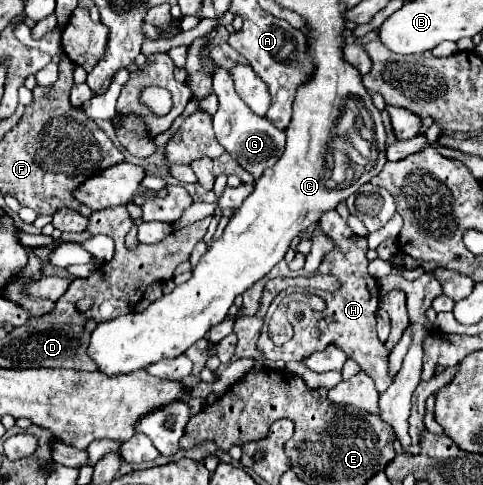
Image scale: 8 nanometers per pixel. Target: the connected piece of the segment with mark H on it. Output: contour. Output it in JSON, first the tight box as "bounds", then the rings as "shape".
{"bounds":[257,210,392,392],"shape":[[[336,210],[326,212],[324,218],[318,222],[318,226],[328,238],[332,238],[336,248],[330,250],[322,258],[322,264],[316,270],[316,274],[332,274],[342,282],[342,286],[338,288],[338,292],[318,292],[326,302],[326,310],[312,312],[308,318],[306,316],[301,318],[301,304],[290,302],[287,316],[293,327],[294,334],[282,346],[275,345],[268,335],[269,320],[284,298],[284,292],[278,294],[272,301],[264,318],[264,324],[257,342],[258,350],[269,360],[302,362],[302,360],[306,360],[306,356],[310,356],[310,354],[314,354],[318,350],[326,350],[326,346],[332,344],[332,346],[344,350],[346,356],[356,360],[360,364],[360,368],[374,380],[378,392],[384,392],[392,384],[392,378],[388,376],[388,350],[376,336],[376,316],[380,296],[376,280],[368,274],[366,236],[356,236],[348,228],[348,224],[340,218],[340,214]]]}

